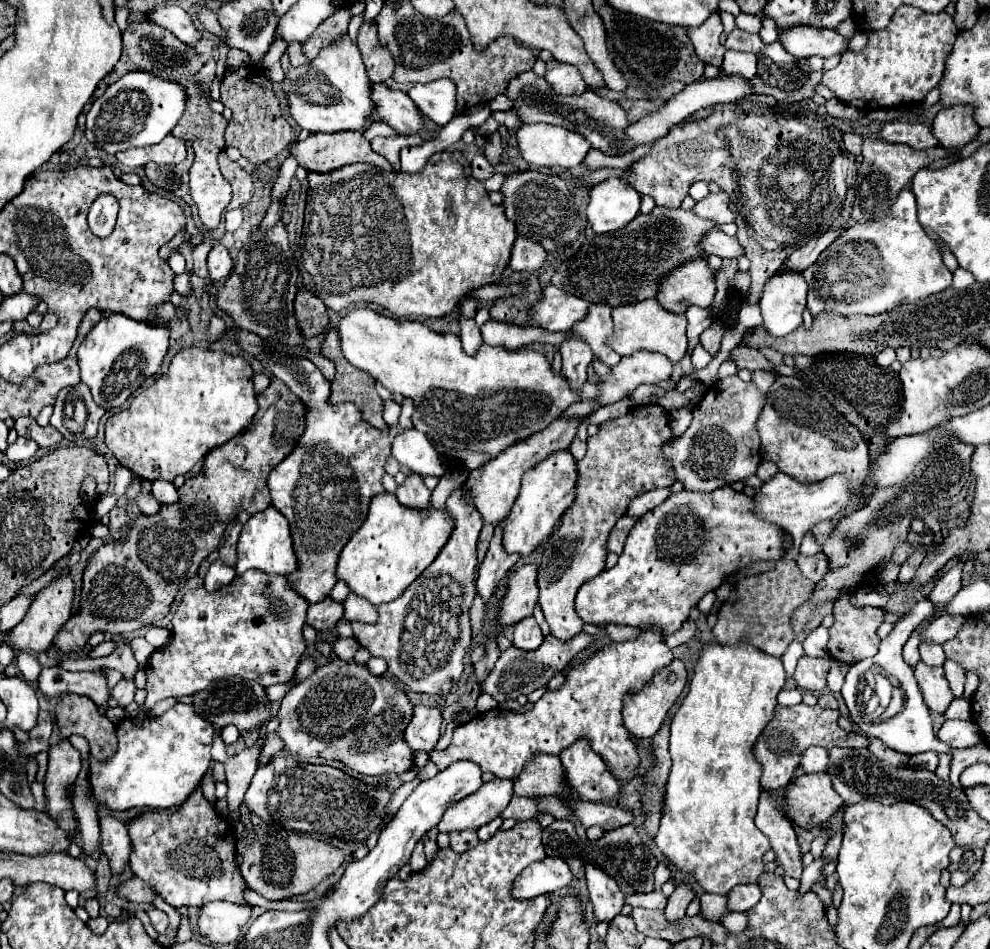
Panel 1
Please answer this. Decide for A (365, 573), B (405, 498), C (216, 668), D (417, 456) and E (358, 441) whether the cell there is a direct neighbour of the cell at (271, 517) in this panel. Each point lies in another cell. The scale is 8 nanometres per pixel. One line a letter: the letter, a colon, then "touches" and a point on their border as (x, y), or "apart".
A: apart
B: apart
C: touches (262, 571)
D: apart
E: touches (291, 537)

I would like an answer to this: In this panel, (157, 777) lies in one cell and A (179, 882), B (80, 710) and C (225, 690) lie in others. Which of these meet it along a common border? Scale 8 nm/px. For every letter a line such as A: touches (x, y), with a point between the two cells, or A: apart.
A: touches (188, 796)
B: touches (114, 752)
C: touches (202, 716)

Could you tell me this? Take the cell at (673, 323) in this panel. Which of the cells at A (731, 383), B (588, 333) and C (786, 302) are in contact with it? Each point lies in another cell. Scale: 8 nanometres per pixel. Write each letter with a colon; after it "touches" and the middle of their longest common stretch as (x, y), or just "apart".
A: apart
B: touches (610, 335)
C: apart

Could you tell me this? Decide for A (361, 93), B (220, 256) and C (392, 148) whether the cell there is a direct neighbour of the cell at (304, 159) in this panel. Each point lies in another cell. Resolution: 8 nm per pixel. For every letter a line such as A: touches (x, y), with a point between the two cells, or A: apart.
A: touches (337, 131)
B: apart
C: touches (381, 155)

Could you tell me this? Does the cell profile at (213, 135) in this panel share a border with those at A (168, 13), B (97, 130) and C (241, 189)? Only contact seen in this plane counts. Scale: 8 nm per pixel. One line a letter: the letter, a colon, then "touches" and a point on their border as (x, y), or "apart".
A: touches (168, 31)
B: touches (163, 78)
C: touches (224, 176)

